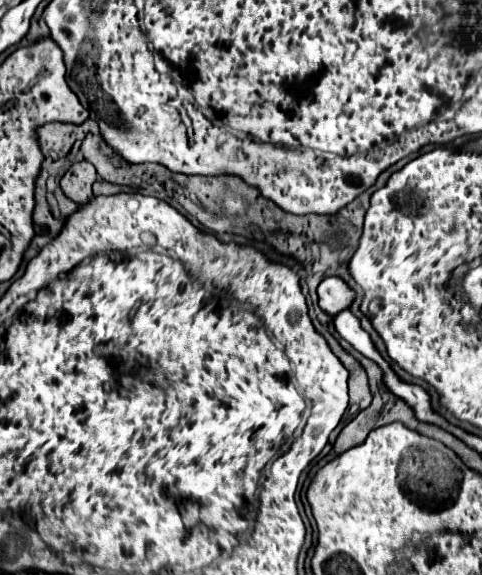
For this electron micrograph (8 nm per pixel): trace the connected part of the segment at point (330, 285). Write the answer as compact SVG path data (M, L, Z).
M325 277L319 285L319 305L325 313L337 315L353 301L353 291L341 277Z

